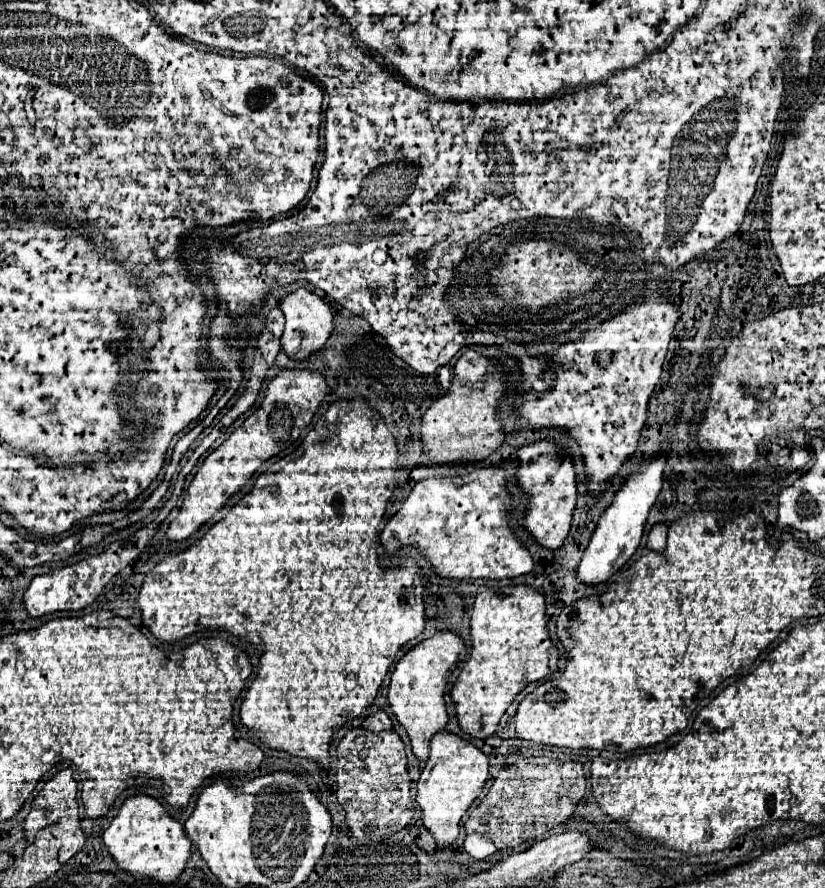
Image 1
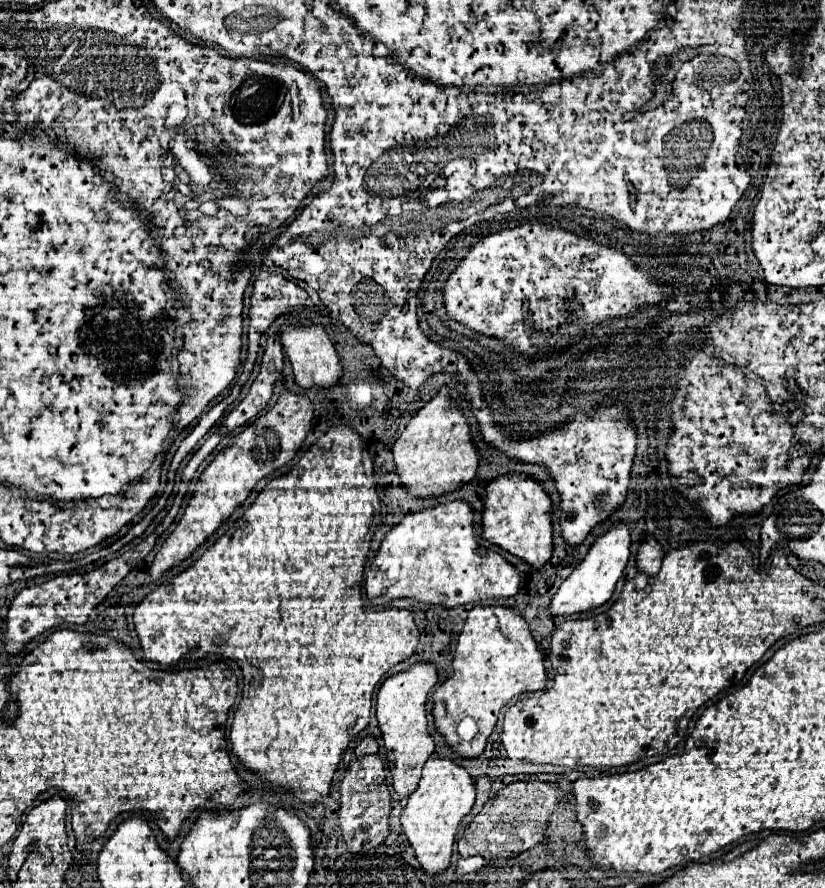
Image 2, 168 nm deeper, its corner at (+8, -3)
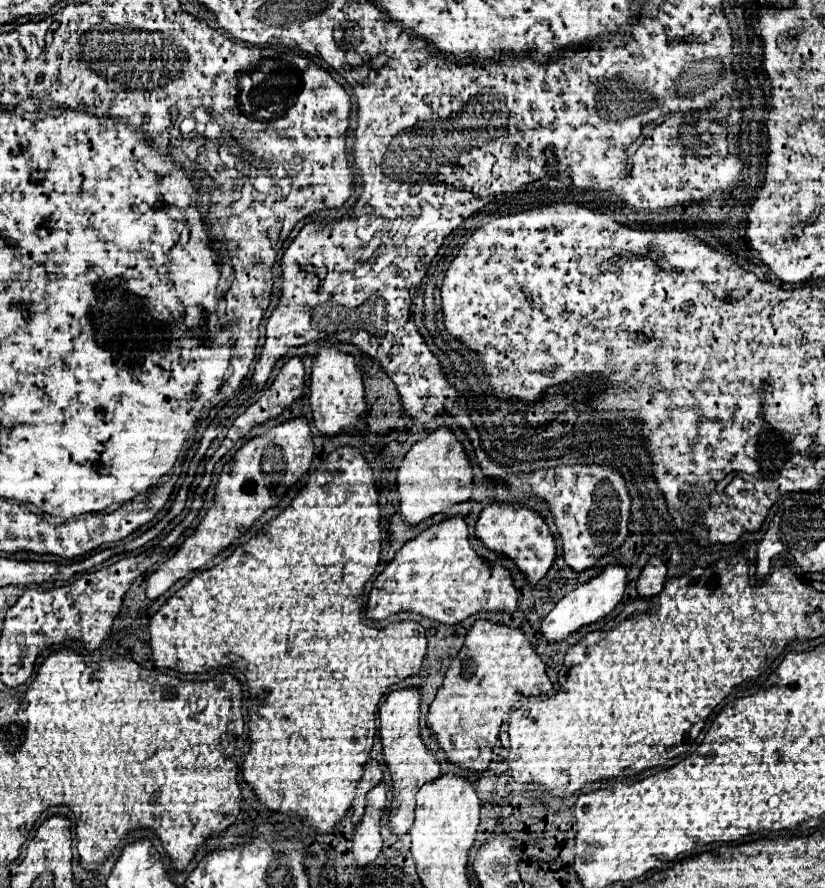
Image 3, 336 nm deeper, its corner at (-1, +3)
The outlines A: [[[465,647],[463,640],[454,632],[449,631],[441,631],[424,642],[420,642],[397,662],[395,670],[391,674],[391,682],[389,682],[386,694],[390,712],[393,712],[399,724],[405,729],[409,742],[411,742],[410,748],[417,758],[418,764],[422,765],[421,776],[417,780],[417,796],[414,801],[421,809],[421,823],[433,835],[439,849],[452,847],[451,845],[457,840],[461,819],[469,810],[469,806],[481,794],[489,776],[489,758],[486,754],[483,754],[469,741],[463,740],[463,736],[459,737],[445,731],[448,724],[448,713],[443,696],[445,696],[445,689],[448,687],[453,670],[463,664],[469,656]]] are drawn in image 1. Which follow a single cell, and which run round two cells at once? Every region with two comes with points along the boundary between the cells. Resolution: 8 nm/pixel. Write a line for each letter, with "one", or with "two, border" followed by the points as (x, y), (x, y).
A: two, border (444, 731), (439, 731), (429, 741), (429, 757), (421, 764)

